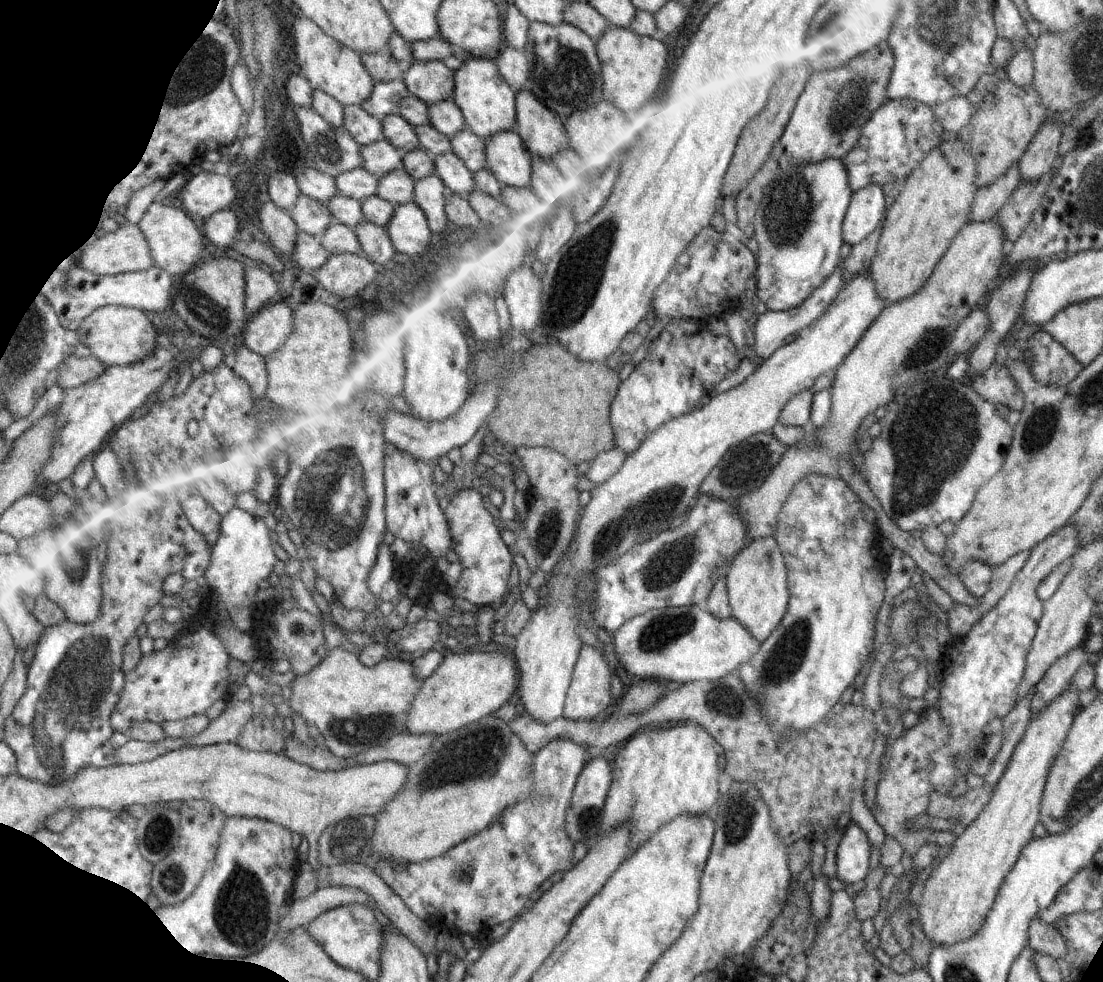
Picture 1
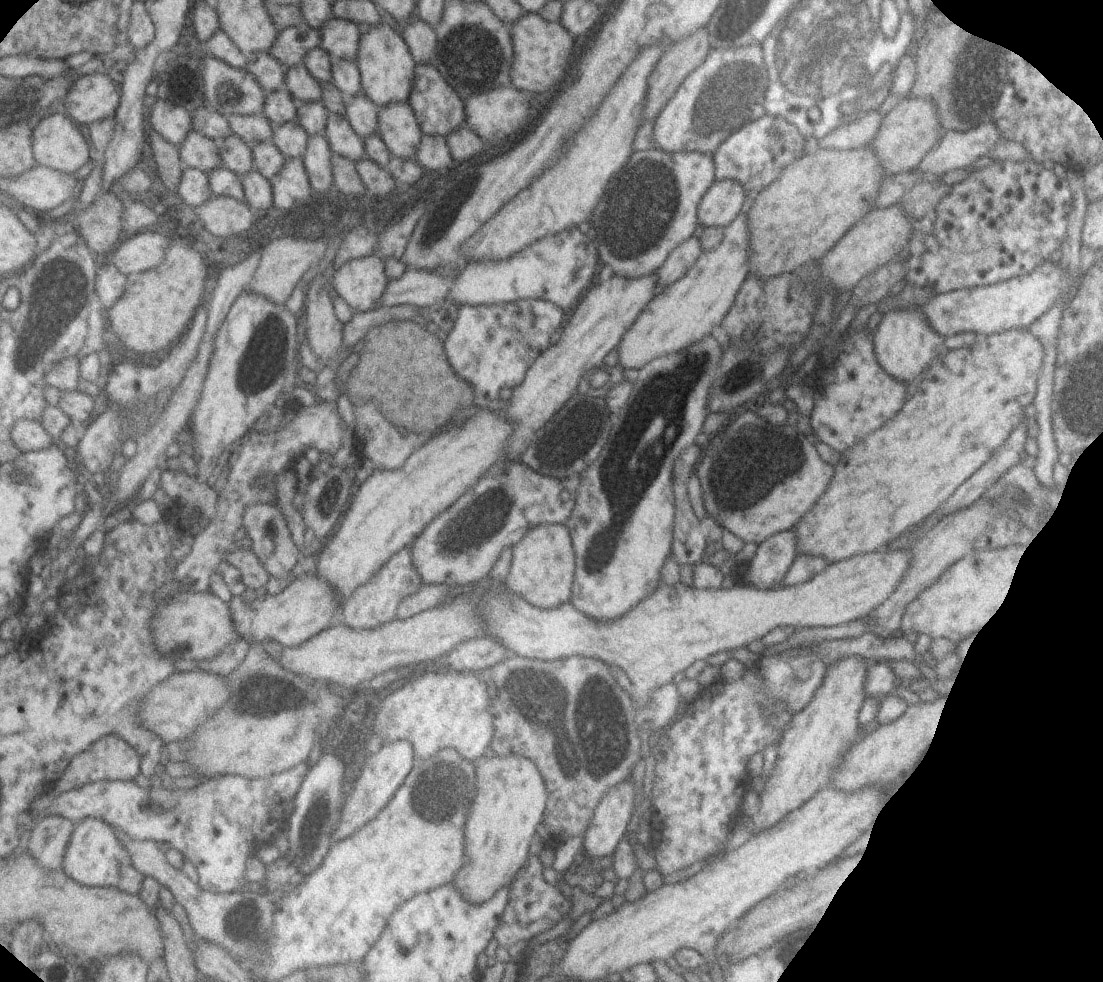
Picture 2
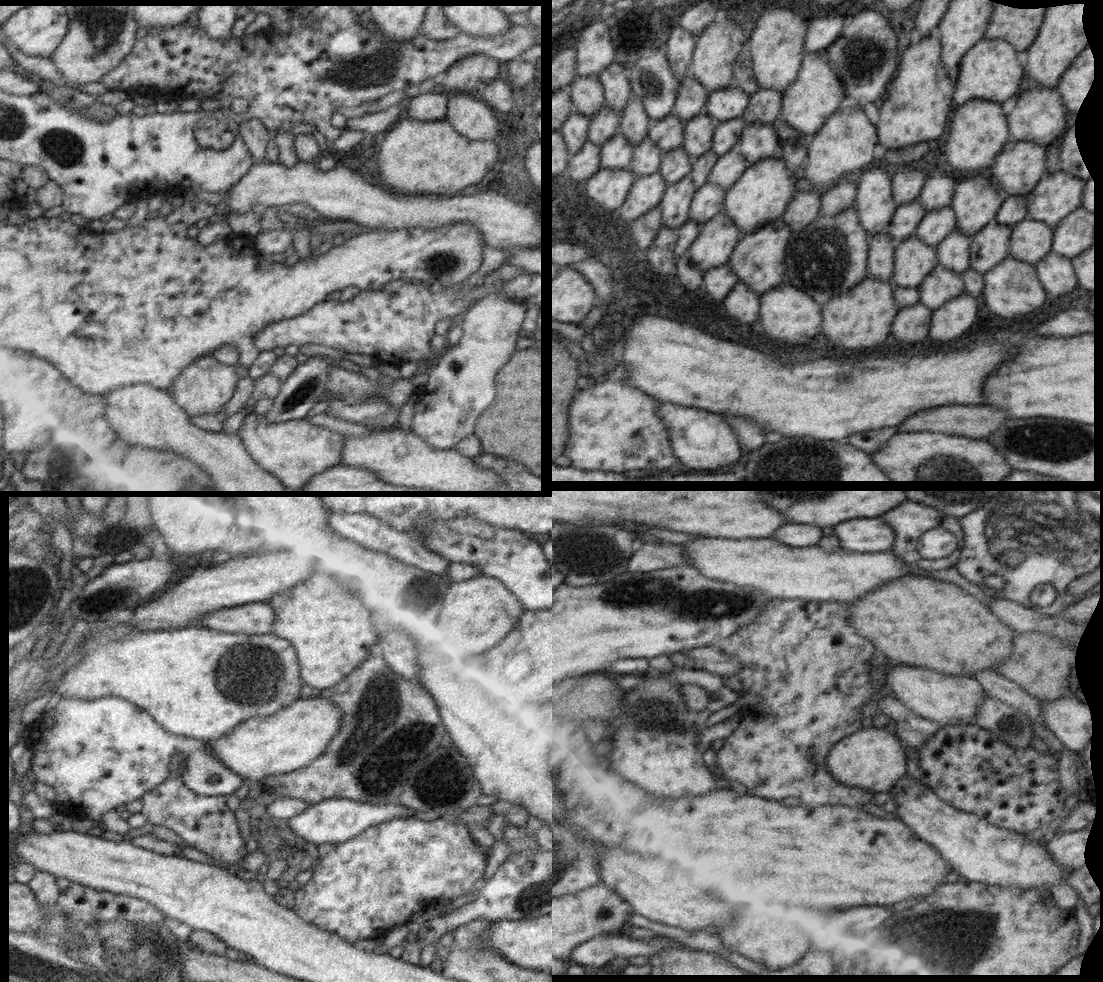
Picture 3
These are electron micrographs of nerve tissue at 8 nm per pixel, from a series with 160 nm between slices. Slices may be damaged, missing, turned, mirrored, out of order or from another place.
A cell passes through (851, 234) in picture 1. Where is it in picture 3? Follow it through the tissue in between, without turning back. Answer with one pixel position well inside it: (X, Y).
(867, 536)

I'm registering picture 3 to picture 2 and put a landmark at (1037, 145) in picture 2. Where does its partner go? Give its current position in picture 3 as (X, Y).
(1082, 762)

